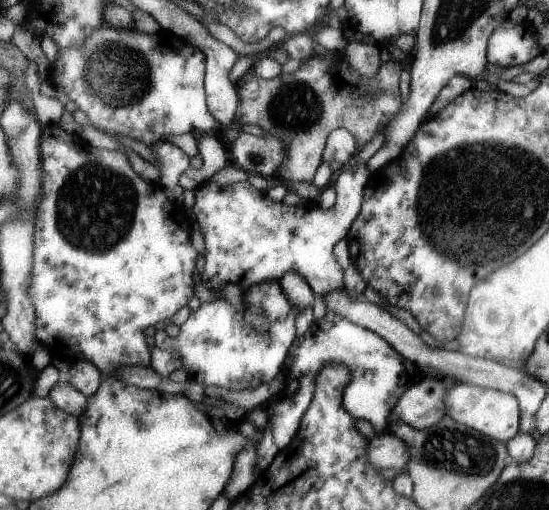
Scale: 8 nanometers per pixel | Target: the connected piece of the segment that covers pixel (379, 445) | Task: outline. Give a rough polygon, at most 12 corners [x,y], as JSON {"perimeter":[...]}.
{"perimeter":[[387,431],[369,441],[378,469],[401,468],[411,460],[403,440]]}

